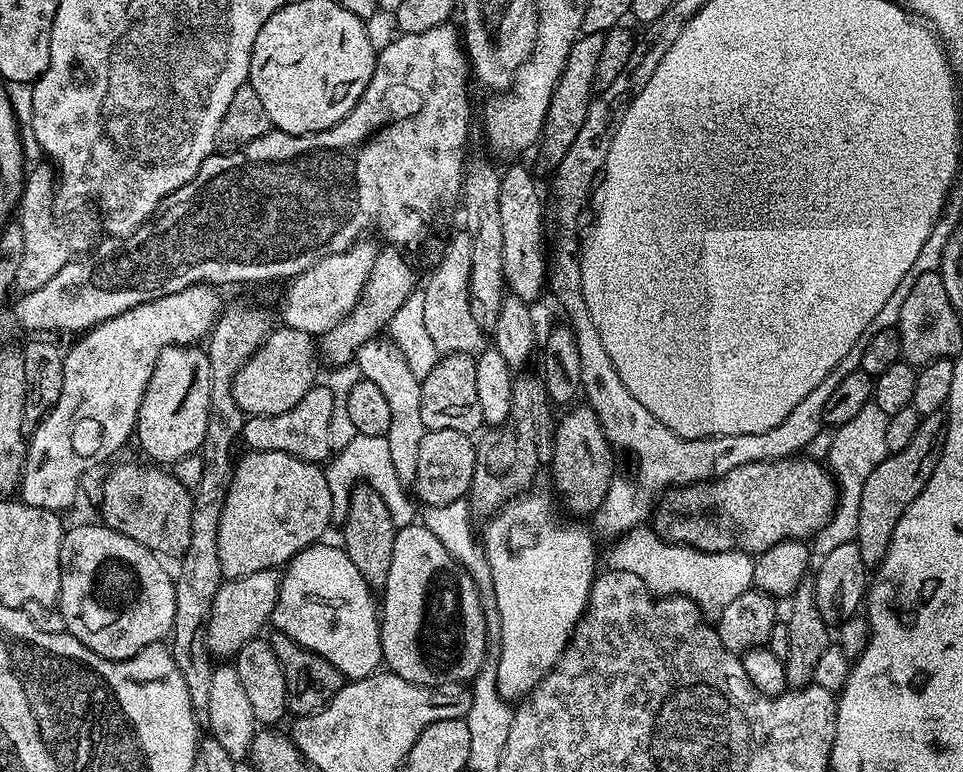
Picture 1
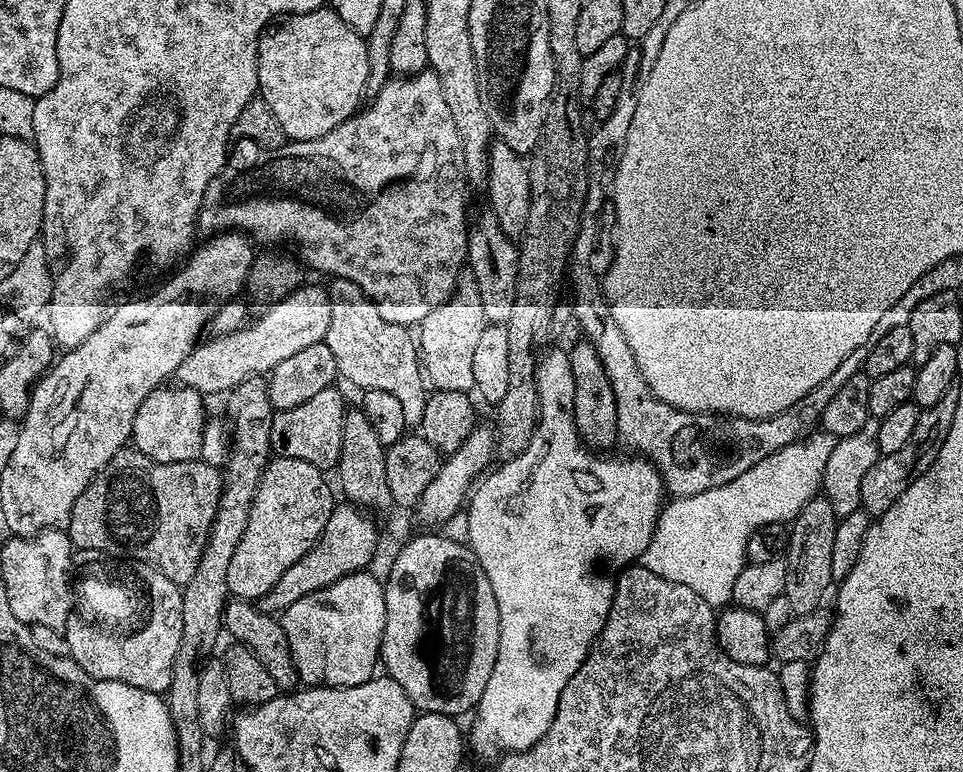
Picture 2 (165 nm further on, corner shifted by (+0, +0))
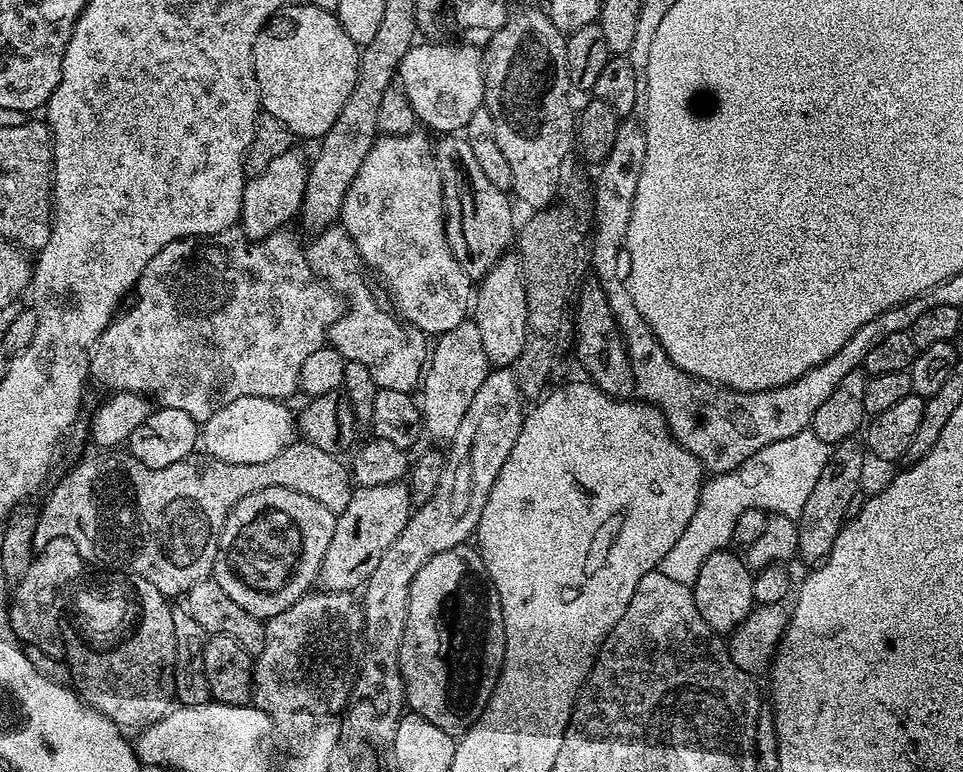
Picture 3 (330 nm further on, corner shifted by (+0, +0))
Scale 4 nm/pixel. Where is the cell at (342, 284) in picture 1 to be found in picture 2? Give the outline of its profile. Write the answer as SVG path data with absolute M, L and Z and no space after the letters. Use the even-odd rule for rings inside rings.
M311 282L305 283L284 300L267 305L261 311L264 313L253 324L251 321L236 332L216 334L213 340L205 339L197 343L192 352L182 358L182 366L178 366L174 375L175 383L192 388L205 398L211 398L215 392L231 392L243 380L270 374L278 362L286 362L286 358L298 354L298 350L324 343L326 330L330 330L331 309L332 303L327 291Z

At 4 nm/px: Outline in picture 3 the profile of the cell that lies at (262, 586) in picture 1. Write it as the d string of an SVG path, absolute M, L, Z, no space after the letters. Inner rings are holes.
M407 483L357 487L346 510L336 517L334 538L326 550L326 558L322 558L319 587L325 592L349 594L363 589L378 562L382 562L382 554L386 554L386 550L394 546L394 538L402 534L413 511L412 493L408 491Z

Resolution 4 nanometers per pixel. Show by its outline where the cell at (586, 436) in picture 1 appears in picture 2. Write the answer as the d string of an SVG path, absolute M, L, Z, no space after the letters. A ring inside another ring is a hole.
M580 338L567 353L570 358L572 375L572 423L582 443L589 450L612 448L618 444L618 406L614 402L614 389L610 387L610 378L606 378L606 366L598 358L598 350L590 341Z

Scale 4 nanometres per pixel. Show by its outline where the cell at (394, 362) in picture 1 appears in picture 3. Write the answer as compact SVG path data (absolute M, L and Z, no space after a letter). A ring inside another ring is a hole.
M326 228L309 240L312 241L306 244L306 255L310 270L314 270L318 279L346 301L346 310L341 311L340 317L328 329L327 343L341 352L345 361L362 362L362 366L370 370L370 378L374 378L377 389L415 393L426 364L425 337L405 327L391 311L388 313L380 308L379 302L372 297L371 286L360 273L362 261L345 228Z

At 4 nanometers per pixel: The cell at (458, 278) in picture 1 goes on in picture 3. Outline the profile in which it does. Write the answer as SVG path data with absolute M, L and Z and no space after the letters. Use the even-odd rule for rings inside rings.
M465 319L454 330L439 333L435 340L436 345L433 348L431 345L430 348L430 367L422 376L422 391L419 393L418 403L423 431L427 435L429 432L436 440L448 442L458 430L474 394L478 394L478 386L482 386L482 382L488 377L490 365L486 350L482 350L482 334L478 334L475 319Z

